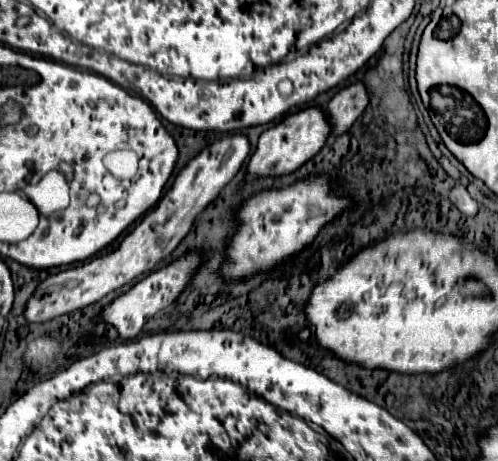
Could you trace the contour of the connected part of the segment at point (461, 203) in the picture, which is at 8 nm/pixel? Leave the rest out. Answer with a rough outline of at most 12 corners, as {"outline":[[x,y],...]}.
{"outline":[[462,184],[450,190],[450,202],[466,216],[478,214],[478,204]]}

